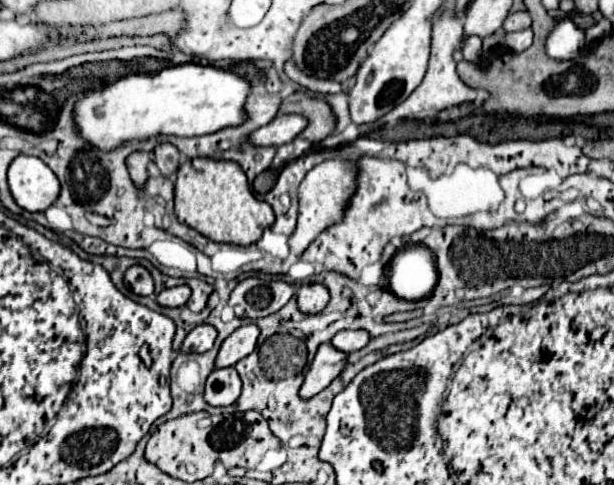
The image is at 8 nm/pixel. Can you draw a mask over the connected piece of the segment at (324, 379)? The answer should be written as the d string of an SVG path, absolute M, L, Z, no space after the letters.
M323 343L311 363L311 369L305 377L305 383L301 385L299 395L303 399L311 399L313 395L329 387L331 381L341 375L345 365L347 365L347 353L337 351L331 343Z

